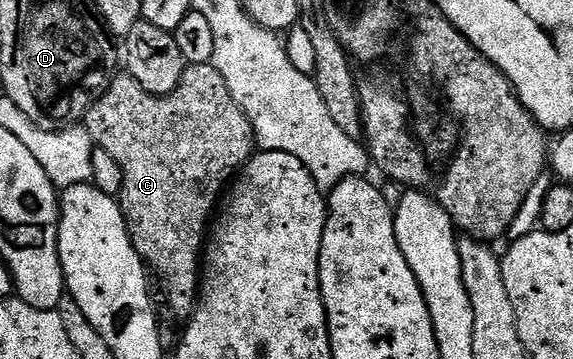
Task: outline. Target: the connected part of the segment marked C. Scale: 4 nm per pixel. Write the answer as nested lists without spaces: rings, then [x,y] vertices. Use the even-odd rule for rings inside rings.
[[[211,63],[190,64],[177,89],[168,95],[149,93],[141,89],[131,75],[116,74],[106,93],[87,110],[85,126],[91,134],[92,143],[105,149],[105,153],[109,153],[109,157],[113,157],[113,161],[121,167],[123,189],[117,196],[117,202],[123,208],[133,249],[137,249],[154,278],[155,275],[159,278],[172,313],[190,316],[199,298],[201,260],[205,255],[205,240],[213,212],[224,194],[225,184],[247,164],[256,150],[255,130],[233,101],[225,79]]]

